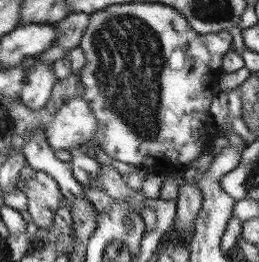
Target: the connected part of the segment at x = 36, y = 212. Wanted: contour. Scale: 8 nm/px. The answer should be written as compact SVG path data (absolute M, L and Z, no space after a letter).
M40 170L33 171L24 182L22 192L26 198L27 213L37 228L47 229L62 200L57 183Z

